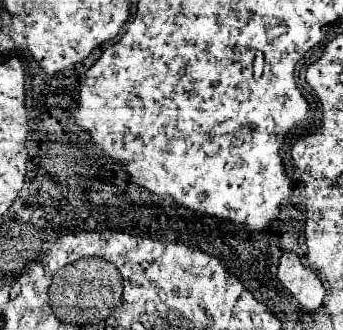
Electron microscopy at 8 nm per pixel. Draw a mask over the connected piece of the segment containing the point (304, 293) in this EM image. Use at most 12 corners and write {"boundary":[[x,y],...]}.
{"boundary":[[294,251],[280,257],[278,279],[306,309],[322,305],[320,277]]}

